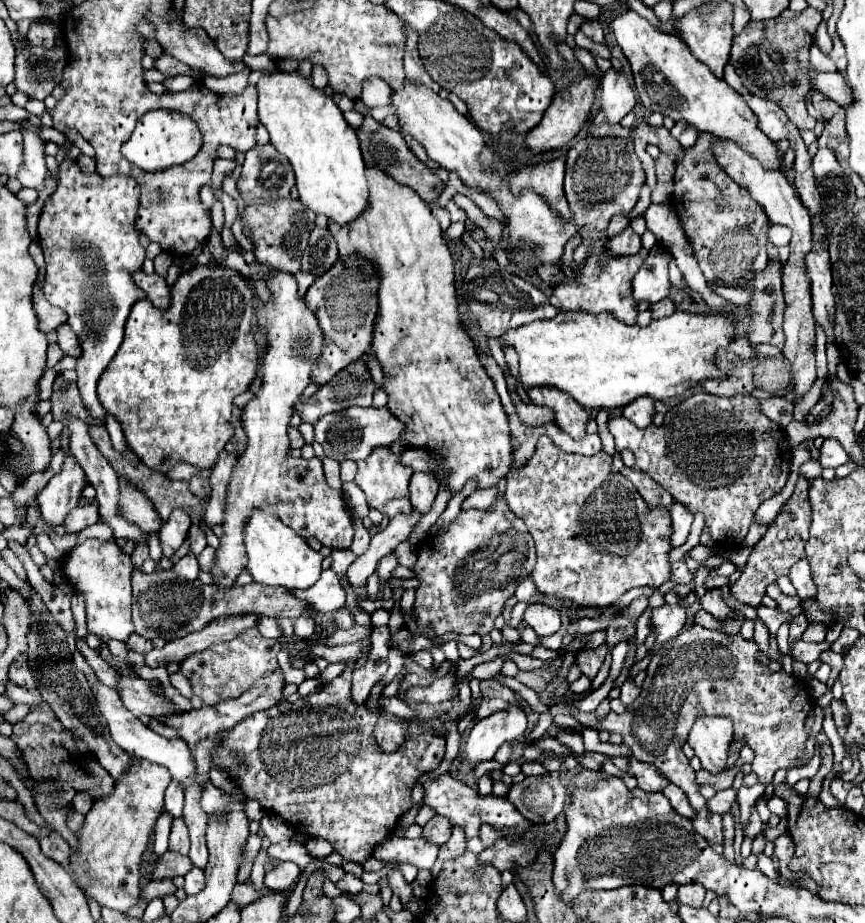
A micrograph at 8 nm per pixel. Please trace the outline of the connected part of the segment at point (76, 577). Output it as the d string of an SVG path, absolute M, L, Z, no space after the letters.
M87 539L65 555L63 573L69 583L85 595L87 603L87 627L91 633L105 641L119 639L127 641L133 633L131 623L131 559L125 555L115 541Z

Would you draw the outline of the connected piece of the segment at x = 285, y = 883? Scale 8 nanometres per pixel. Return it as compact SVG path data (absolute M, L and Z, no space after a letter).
M283 863L281 867L267 871L265 885L271 891L285 891L291 887L291 883L297 879L299 873L301 873L301 869L295 863Z

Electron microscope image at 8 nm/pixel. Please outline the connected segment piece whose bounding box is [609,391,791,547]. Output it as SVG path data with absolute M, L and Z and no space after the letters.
M699 391L677 403L675 409L665 415L665 421L669 421L669 425L649 425L639 429L624 417L609 419L609 431L615 439L616 450L631 449L635 455L633 469L647 473L653 481L665 487L665 491L669 491L689 513L703 513L709 535L717 547L739 547L747 537L755 509L765 499L779 493L787 481L787 455L791 459L791 445L787 447L785 429L761 415L759 401L749 393L727 399Z

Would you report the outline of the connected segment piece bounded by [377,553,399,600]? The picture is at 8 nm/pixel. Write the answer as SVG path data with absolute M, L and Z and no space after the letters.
M389 553L389 555L385 555L385 559L381 559L381 563L377 565L377 573L379 573L379 590L377 597L378 599L383 599L382 587L386 580L391 578L393 575L393 569L399 565L399 561L397 561L397 557L395 557L395 553Z

